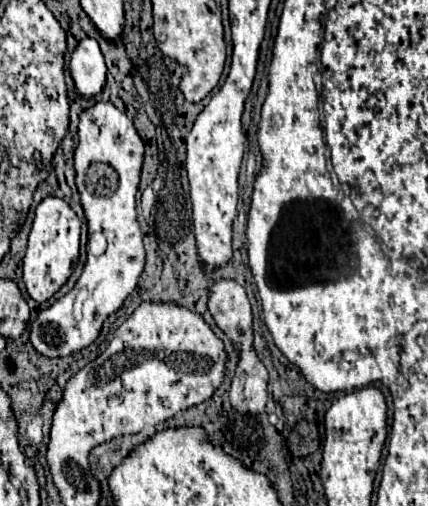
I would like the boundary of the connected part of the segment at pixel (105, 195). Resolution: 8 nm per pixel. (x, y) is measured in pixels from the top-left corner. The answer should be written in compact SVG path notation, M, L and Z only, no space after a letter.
M98 101L92 107L84 109L80 115L78 123L78 147L74 151L74 169L76 169L76 187L80 193L80 201L86 213L88 221L88 231L100 231L106 237L106 251L102 255L88 255L88 261L84 265L84 271L76 285L60 297L56 303L50 307L42 309L34 323L30 323L30 343L32 347L44 355L44 357L64 357L74 351L84 349L90 345L100 329L102 323L106 321L108 315L112 315L124 299L132 293L132 289L138 283L138 277L144 269L144 243L142 243L142 231L136 221L136 205L134 205L134 195L138 191L140 183L140 169L142 169L142 159L144 159L144 145L142 139L138 137L134 123L126 117L126 113L118 111L112 103Z

